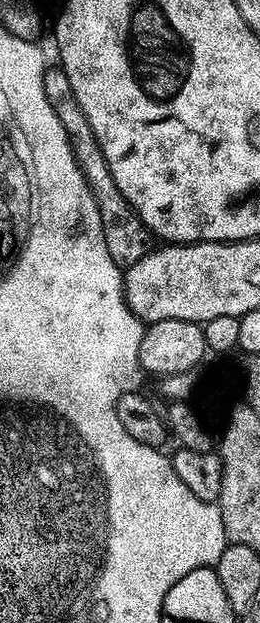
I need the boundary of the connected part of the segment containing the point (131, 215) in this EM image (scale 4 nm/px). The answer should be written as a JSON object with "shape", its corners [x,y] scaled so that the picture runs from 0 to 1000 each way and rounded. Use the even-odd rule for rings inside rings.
{"shape":[[[181,106],[169,143],[192,173],[215,175],[215,188],[231,188],[231,201],[246,201],[246,210],[262,213],[292,258],[362,311],[385,339],[385,361],[400,361],[400,388],[415,392],[415,406],[431,406],[431,419],[446,419],[446,425],[473,432],[523,425],[523,419],[538,419],[585,400],[581,374],[554,355],[538,355],[531,340],[485,321],[477,310],[446,303],[446,284],[431,284],[431,271],[415,271],[415,258],[400,258],[400,239],[385,239],[354,201],[338,197],[338,188],[292,162],[292,149],[277,149],[262,117],[246,117],[235,106]]]}

